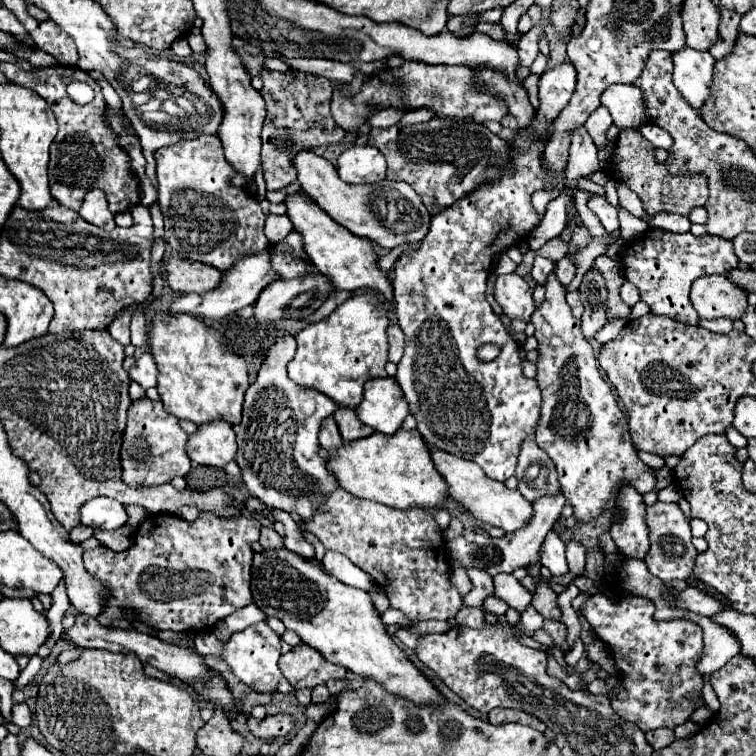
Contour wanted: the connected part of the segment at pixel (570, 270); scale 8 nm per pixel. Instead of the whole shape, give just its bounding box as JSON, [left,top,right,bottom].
[556,257,576,285]

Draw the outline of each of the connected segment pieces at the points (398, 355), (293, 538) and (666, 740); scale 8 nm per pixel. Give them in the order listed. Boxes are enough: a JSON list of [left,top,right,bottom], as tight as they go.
[[388,325,404,363],[272,509,314,558],[646,729,674,749]]

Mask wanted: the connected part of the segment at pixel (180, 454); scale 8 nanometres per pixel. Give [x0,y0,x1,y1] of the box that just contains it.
[120,397,192,487]

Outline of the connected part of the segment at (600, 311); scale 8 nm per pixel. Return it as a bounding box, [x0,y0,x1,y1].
[580,269,608,341]

